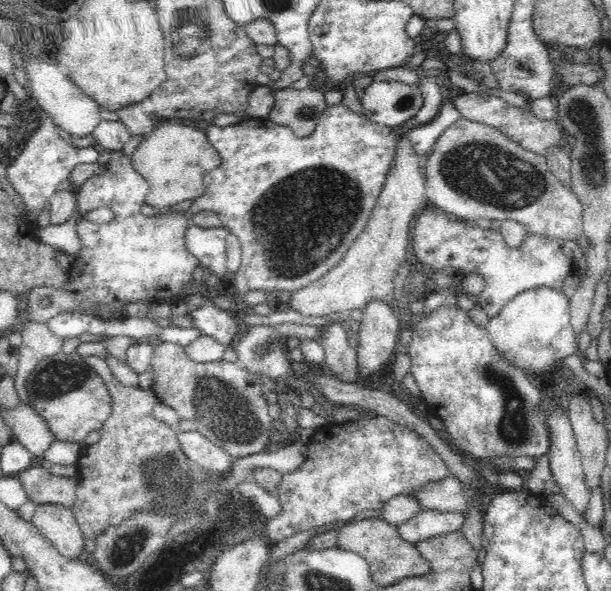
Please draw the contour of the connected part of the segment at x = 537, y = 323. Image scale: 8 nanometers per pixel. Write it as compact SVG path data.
M538 287L520 293L504 305L499 315L489 320L485 329L496 350L530 379L546 371L556 371L551 368L552 364L556 365L560 359L578 353L578 341L571 323L570 303L568 297L557 289Z

